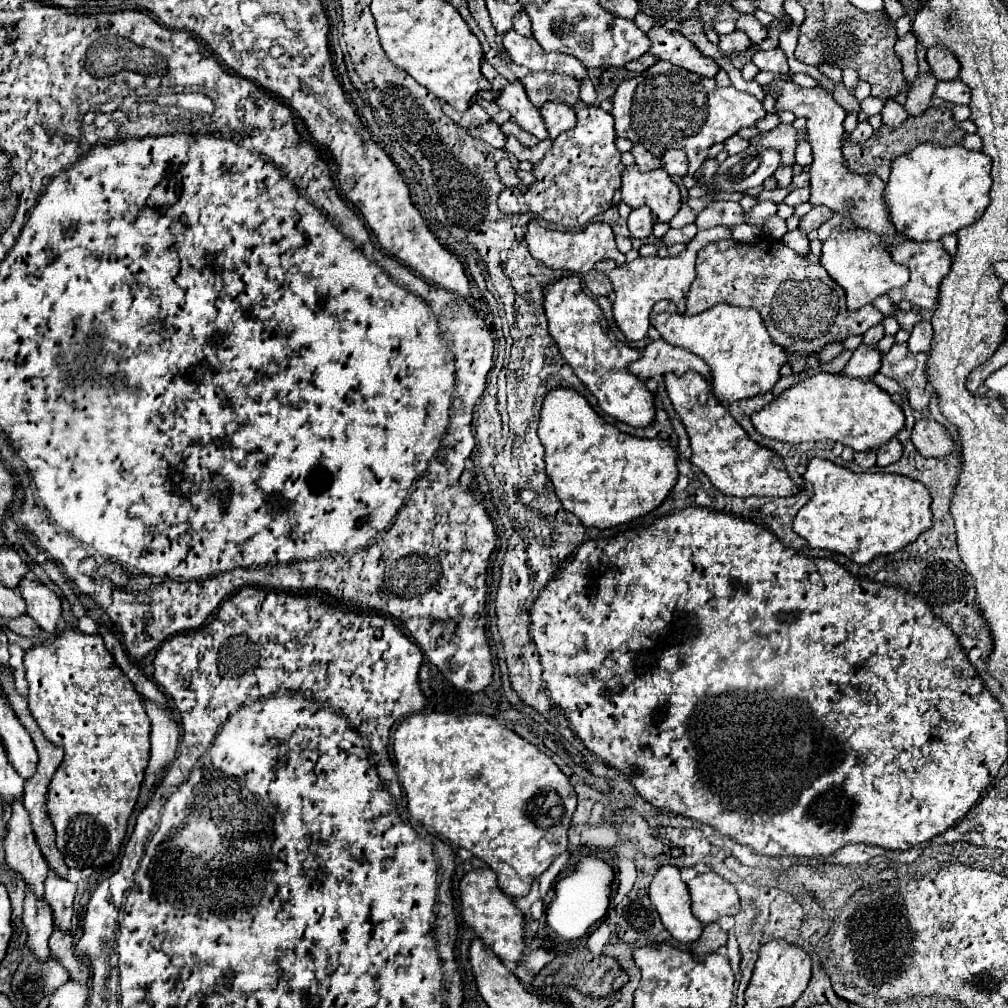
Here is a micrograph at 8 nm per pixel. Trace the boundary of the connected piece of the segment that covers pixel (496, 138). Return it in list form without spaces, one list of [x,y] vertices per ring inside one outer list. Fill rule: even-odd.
[[[490,120],[490,122],[486,122],[486,124],[478,126],[478,128],[470,128],[468,132],[470,132],[472,136],[476,136],[476,138],[488,142],[488,144],[492,144],[494,148],[502,148],[504,142],[506,142],[506,138],[504,138],[500,126],[498,126],[494,120]]]

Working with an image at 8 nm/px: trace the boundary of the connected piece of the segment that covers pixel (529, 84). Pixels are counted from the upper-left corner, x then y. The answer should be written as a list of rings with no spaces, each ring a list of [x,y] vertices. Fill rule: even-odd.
[[[530,72],[522,84],[528,92],[528,98],[538,108],[546,102],[564,102],[574,106],[580,100],[580,82],[574,82],[570,76],[558,72]]]

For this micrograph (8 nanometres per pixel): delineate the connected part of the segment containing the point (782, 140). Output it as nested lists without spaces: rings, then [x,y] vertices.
[[[780,124],[774,130],[760,132],[750,140],[752,146],[762,146],[762,148],[774,148],[780,152],[780,166],[792,166],[794,164],[794,150],[796,150],[796,140],[806,138],[804,130],[792,128],[792,124]]]

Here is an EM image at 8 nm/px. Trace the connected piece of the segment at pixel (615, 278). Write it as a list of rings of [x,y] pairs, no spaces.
[[[714,226],[710,230],[698,230],[698,234],[694,236],[694,240],[690,242],[690,250],[682,252],[680,256],[674,258],[660,258],[660,256],[650,256],[650,258],[642,258],[638,256],[634,262],[626,262],[624,266],[616,266],[612,260],[602,260],[596,264],[596,270],[606,274],[614,286],[614,302],[612,302],[612,314],[614,314],[614,322],[618,324],[618,328],[622,330],[622,334],[628,340],[642,340],[648,334],[650,328],[650,320],[648,314],[652,310],[652,306],[658,300],[670,300],[676,304],[678,312],[684,314],[684,304],[686,304],[686,294],[688,288],[696,276],[694,272],[694,258],[696,252],[700,248],[704,248],[708,242],[716,242],[716,240],[732,240],[730,228],[728,226]]]

